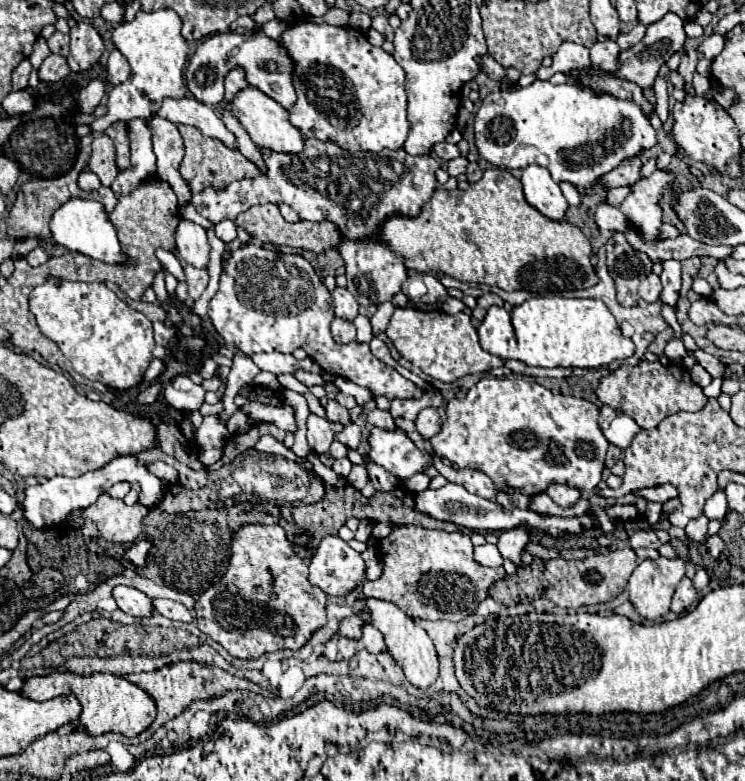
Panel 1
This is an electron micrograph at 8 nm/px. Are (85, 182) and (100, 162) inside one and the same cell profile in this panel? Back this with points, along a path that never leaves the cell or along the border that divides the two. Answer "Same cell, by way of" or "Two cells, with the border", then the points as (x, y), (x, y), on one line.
Two cells, with the border (87, 169), (91, 170), (93, 173), (96, 173), (96, 176), (99, 177), (102, 186)

